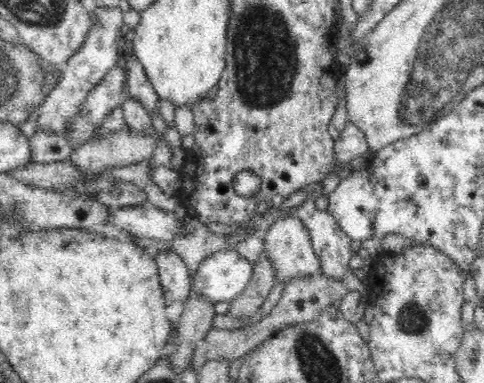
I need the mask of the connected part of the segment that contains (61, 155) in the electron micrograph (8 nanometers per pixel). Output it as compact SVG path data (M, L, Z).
M37 130L29 138L29 146L31 161L43 164L67 159L74 150L65 138L65 133L57 134L51 130Z

